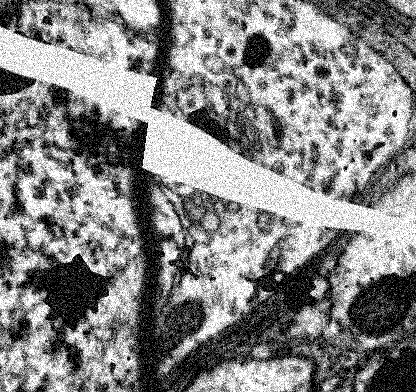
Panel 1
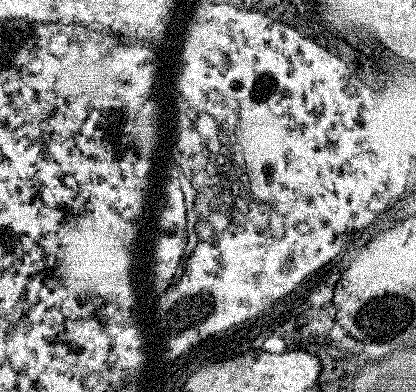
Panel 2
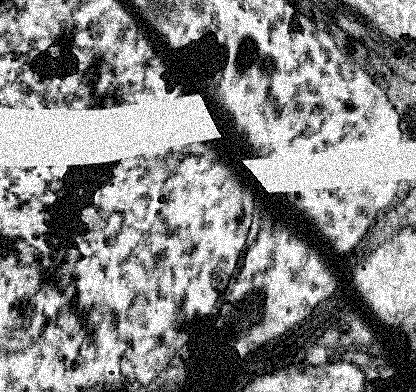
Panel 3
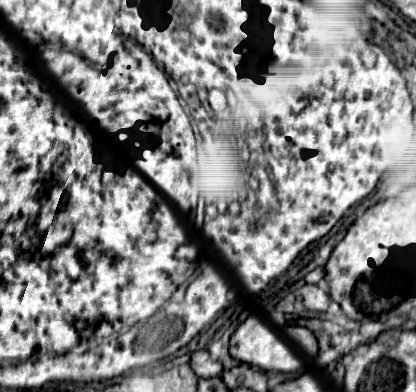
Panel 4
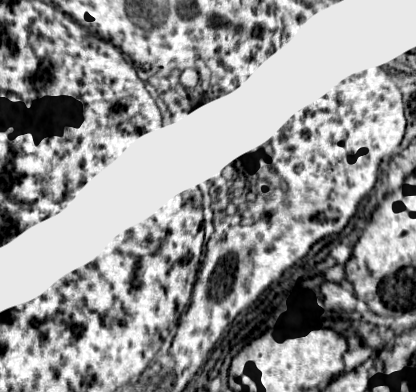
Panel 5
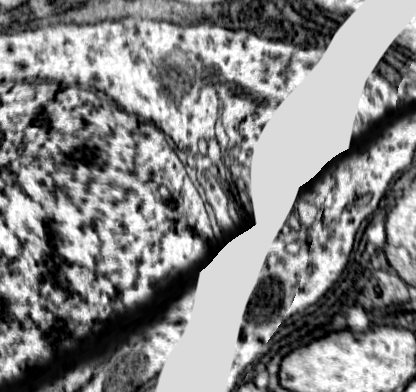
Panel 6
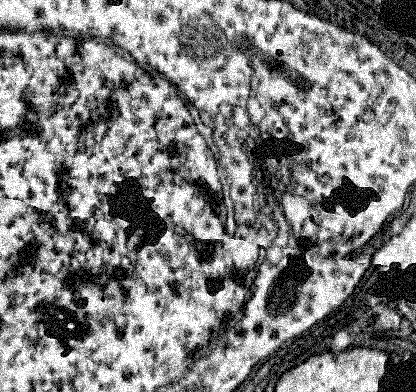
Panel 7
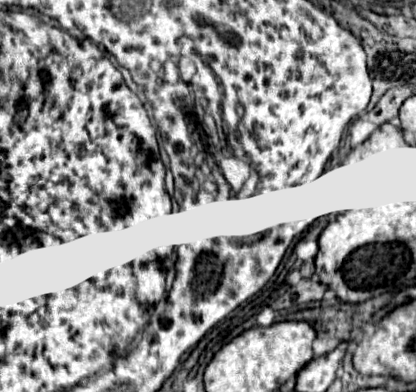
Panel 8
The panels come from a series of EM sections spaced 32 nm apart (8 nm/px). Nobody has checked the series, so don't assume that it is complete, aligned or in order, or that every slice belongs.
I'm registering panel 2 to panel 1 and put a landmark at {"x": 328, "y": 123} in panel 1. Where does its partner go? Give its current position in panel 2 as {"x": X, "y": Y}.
{"x": 323, "y": 166}

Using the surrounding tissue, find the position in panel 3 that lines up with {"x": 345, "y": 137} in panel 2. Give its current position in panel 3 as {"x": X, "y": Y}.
{"x": 331, "y": 120}

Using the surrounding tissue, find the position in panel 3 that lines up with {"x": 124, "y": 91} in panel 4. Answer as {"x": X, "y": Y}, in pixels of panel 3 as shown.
{"x": 150, "y": 66}

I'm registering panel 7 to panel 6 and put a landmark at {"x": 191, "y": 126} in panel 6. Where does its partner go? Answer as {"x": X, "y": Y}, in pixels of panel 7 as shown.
{"x": 212, "y": 87}

